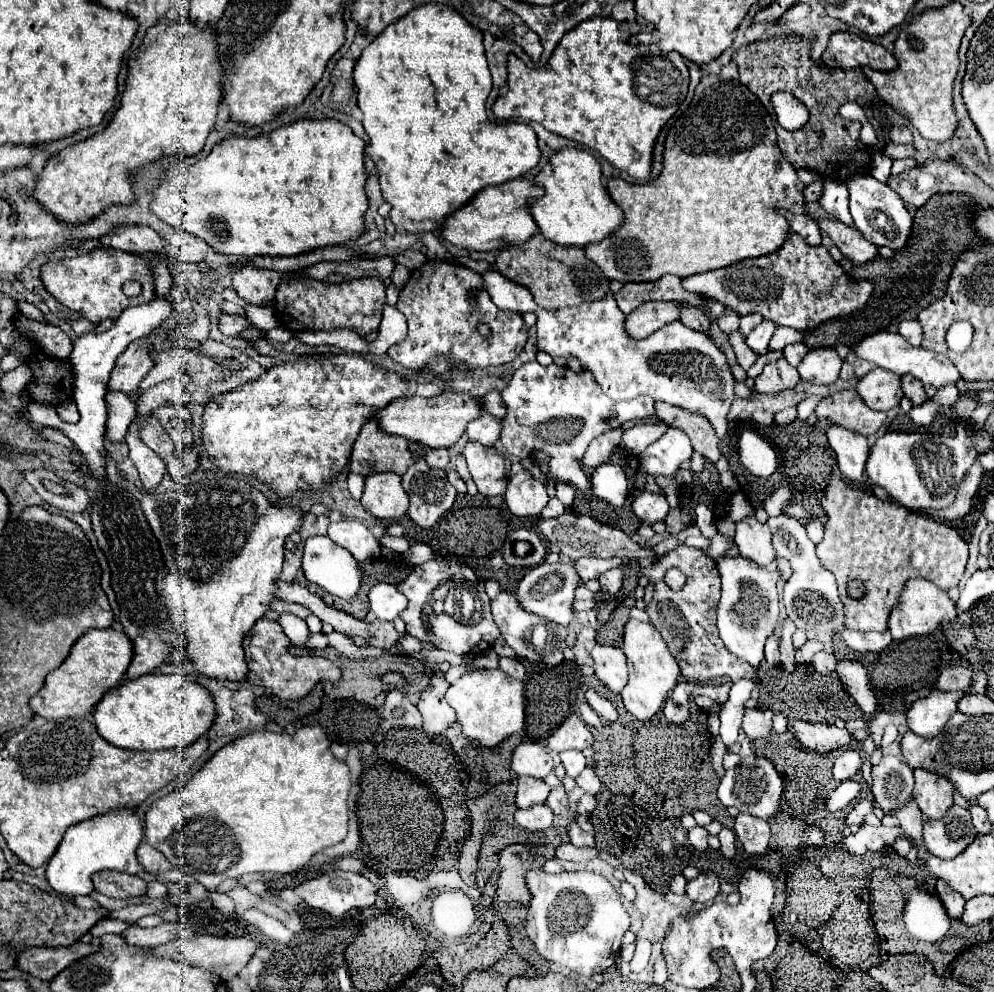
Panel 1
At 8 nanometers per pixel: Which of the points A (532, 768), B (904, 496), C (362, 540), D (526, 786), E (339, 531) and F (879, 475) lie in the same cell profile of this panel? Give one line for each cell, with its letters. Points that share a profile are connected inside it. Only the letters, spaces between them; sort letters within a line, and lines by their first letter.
A
B F
C E
D

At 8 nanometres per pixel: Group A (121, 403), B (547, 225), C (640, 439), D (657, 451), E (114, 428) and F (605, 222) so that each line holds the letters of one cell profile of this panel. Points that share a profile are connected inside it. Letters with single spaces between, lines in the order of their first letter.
A E
B F
C
D

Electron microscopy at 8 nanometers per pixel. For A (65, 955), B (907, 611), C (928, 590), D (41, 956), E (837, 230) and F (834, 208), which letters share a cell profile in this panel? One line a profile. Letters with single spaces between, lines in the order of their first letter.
A D
B C
E
F

